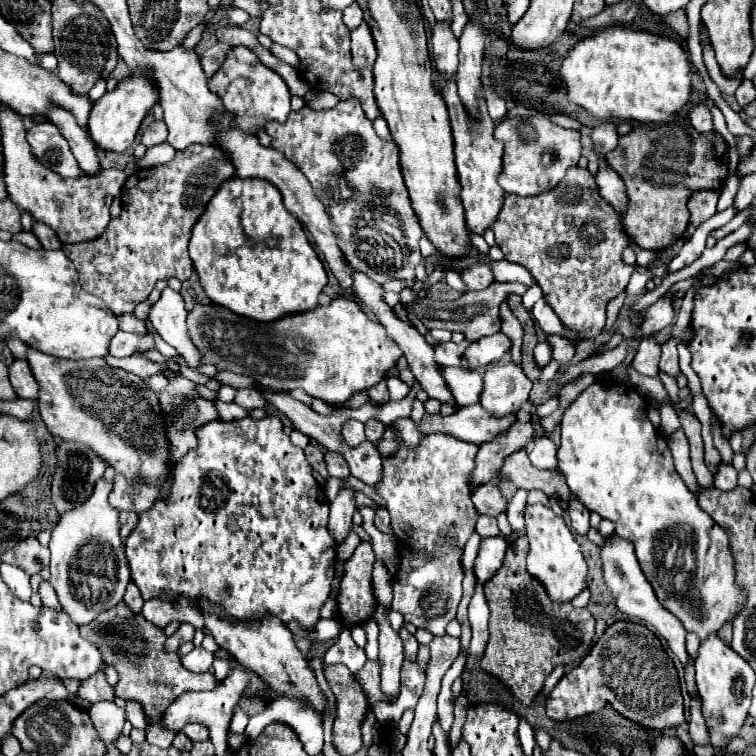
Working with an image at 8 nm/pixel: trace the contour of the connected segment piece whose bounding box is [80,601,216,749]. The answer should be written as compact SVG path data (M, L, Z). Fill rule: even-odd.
M120 601L110 611L96 617L92 623L80 627L84 639L92 641L102 651L102 661L112 665L120 679L114 687L116 695L122 699L134 699L142 705L146 715L146 735L148 743L158 747L170 747L174 741L174 731L162 725L164 711L186 691L208 691L216 687L216 679L212 673L192 673L182 665L178 651L166 651L164 643L168 635L162 627L146 621L142 613L134 613L124 601Z

